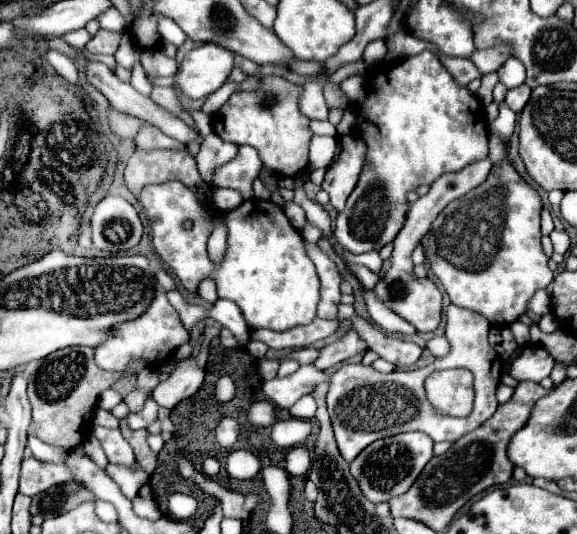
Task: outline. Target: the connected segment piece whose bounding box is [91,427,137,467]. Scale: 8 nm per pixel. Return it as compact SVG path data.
M93 427L93 437L97 437L103 445L103 451L109 459L109 463L115 463L115 465L125 465L125 467L131 467L131 465L137 465L135 461L135 453L131 449L131 445L123 439L121 431L119 429L105 429L105 427Z

